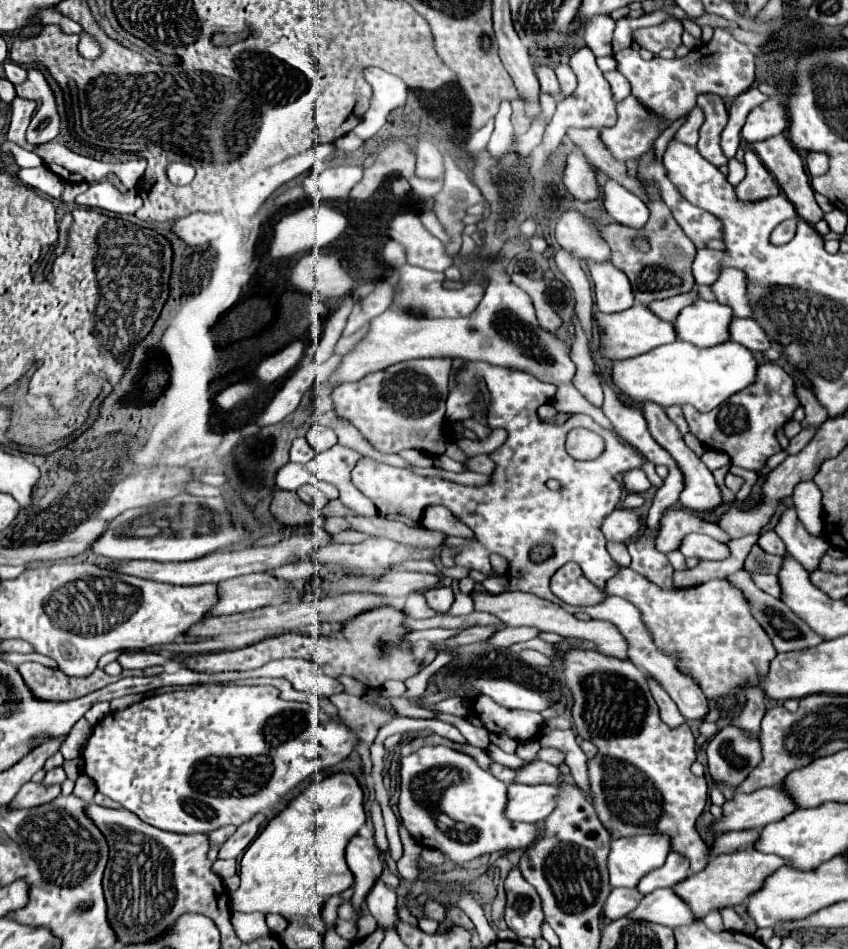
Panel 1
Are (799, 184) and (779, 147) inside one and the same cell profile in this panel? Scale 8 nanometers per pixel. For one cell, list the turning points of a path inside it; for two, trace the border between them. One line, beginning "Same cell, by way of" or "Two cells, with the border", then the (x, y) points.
Same cell, by way of (789, 167)

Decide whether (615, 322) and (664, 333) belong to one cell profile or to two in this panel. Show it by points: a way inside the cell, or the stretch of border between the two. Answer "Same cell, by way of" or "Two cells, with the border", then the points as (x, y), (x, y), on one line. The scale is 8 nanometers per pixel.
Same cell, by way of (645, 338)

